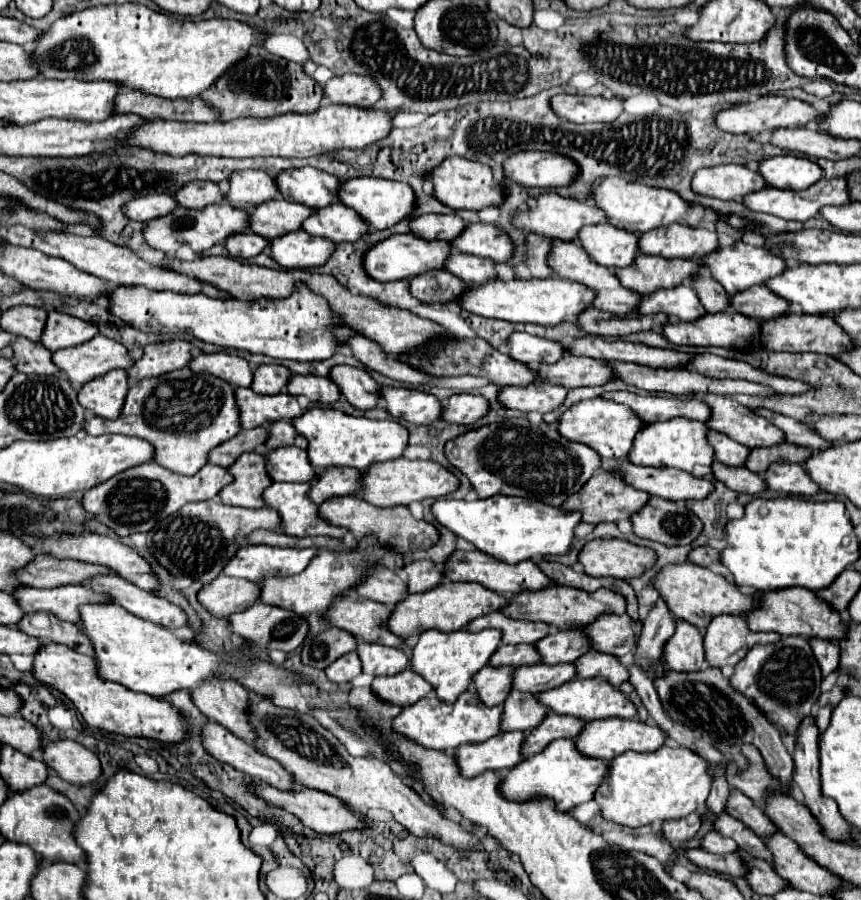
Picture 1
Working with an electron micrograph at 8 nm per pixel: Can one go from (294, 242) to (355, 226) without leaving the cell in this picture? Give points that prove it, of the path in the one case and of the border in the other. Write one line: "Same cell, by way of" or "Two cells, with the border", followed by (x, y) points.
Two cells, with the border (303, 230), (308, 232), (308, 234), (311, 234), (312, 236), (323, 236), (324, 238), (330, 239), (332, 240), (332, 242), (335, 243)

